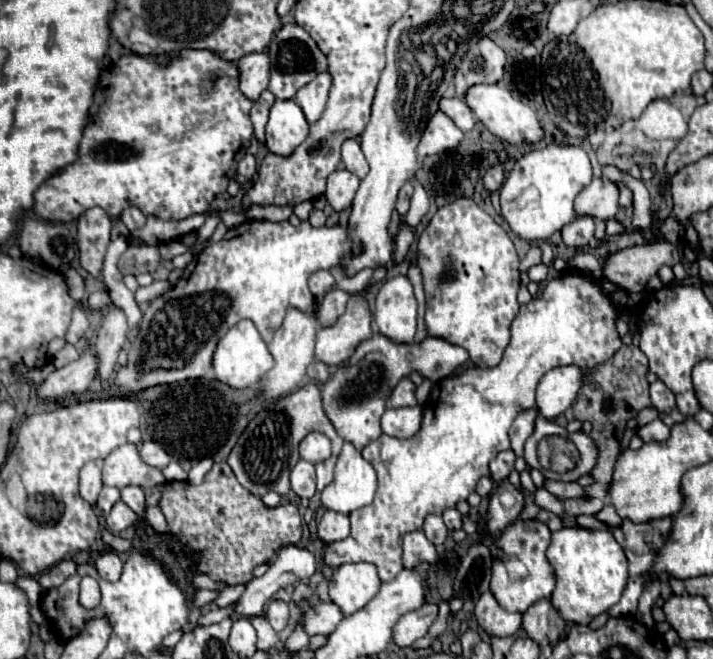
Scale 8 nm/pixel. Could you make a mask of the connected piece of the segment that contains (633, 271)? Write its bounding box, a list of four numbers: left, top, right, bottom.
[601,240,679,278]

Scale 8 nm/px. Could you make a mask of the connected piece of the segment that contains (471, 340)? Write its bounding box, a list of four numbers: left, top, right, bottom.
[417,198,519,368]

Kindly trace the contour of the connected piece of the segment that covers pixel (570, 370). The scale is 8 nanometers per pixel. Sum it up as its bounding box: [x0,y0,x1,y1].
[537,366,589,420]

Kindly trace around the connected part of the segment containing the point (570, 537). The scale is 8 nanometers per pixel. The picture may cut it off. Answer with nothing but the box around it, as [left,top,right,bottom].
[547,526,627,626]

